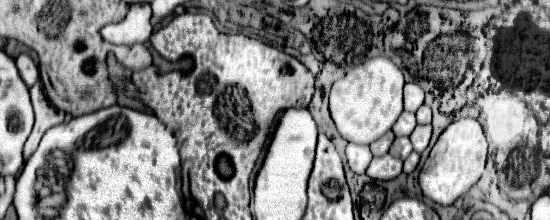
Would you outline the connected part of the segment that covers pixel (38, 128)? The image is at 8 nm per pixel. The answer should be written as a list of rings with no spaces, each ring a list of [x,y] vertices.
[[[35,84],[31,88],[31,102],[33,102],[33,108],[35,108],[35,126],[33,126],[31,136],[25,142],[25,148],[23,148],[23,158],[25,160],[29,160],[29,156],[35,152],[35,148],[37,148],[43,132],[47,128],[55,126],[55,124],[61,124],[63,122],[63,116],[65,116],[61,110],[57,110],[51,104],[51,100],[47,98],[45,90],[39,84]]]

